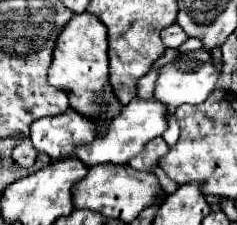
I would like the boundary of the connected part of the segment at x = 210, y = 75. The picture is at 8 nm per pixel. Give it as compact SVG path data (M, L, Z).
M201 48L189 54L187 70L179 66L179 62L171 62L161 68L155 98L165 102L173 112L181 104L201 104L215 90L221 68L213 62L211 52Z

